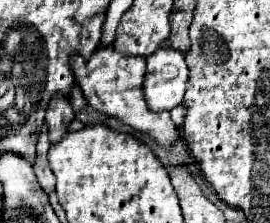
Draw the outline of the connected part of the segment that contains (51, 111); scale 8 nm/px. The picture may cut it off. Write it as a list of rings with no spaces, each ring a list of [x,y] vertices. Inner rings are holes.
[[[56,93],[46,109],[46,123],[48,123],[48,133],[52,143],[60,141],[60,137],[66,135],[66,125],[72,119],[74,119],[74,109],[70,99],[62,93]]]

